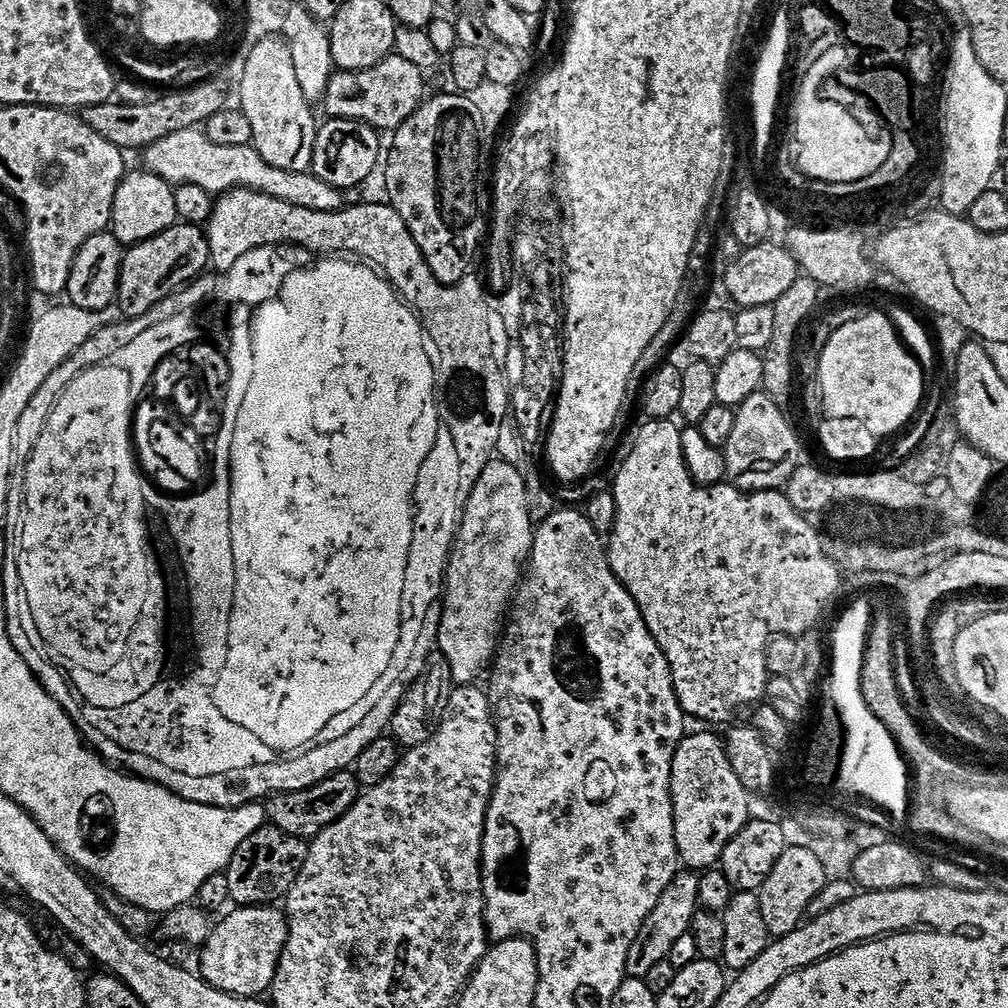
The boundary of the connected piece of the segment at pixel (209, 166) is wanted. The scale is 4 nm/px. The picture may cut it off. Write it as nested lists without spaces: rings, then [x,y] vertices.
[[[199,127],[178,130],[178,134],[170,134],[154,142],[143,149],[142,156],[143,167],[147,171],[173,186],[202,186],[202,190],[213,194],[223,194],[234,188],[249,188],[270,198],[290,202],[290,206],[302,206],[302,210],[341,212],[346,207],[345,193],[330,186],[330,182],[322,182],[322,178],[315,176],[311,170],[278,170],[278,166],[266,163],[255,148],[249,145],[218,146]]]

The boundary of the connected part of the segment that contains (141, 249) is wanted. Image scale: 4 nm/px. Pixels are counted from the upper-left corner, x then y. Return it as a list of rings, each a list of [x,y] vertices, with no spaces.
[[[183,222],[173,224],[162,234],[143,240],[141,244],[131,245],[124,253],[116,295],[121,317],[136,319],[146,314],[158,302],[184,289],[196,277],[203,276],[211,258],[205,229]]]

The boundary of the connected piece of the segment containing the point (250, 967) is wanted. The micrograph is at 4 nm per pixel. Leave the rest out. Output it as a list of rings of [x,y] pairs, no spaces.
[[[275,905],[235,907],[220,922],[215,923],[207,942],[200,950],[199,975],[215,989],[230,993],[233,996],[244,996],[248,999],[265,995],[272,987],[277,964],[281,960],[282,950],[288,937],[287,915]]]

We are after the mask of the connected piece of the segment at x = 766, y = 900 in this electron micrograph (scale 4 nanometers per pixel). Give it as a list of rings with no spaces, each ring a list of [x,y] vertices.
[[[785,848],[782,858],[778,858],[774,870],[770,870],[766,882],[758,890],[762,922],[766,922],[769,933],[777,938],[800,927],[809,915],[808,907],[815,902],[816,895],[824,887],[828,888],[829,884],[826,870],[818,860],[818,854],[812,854],[809,849]]]

